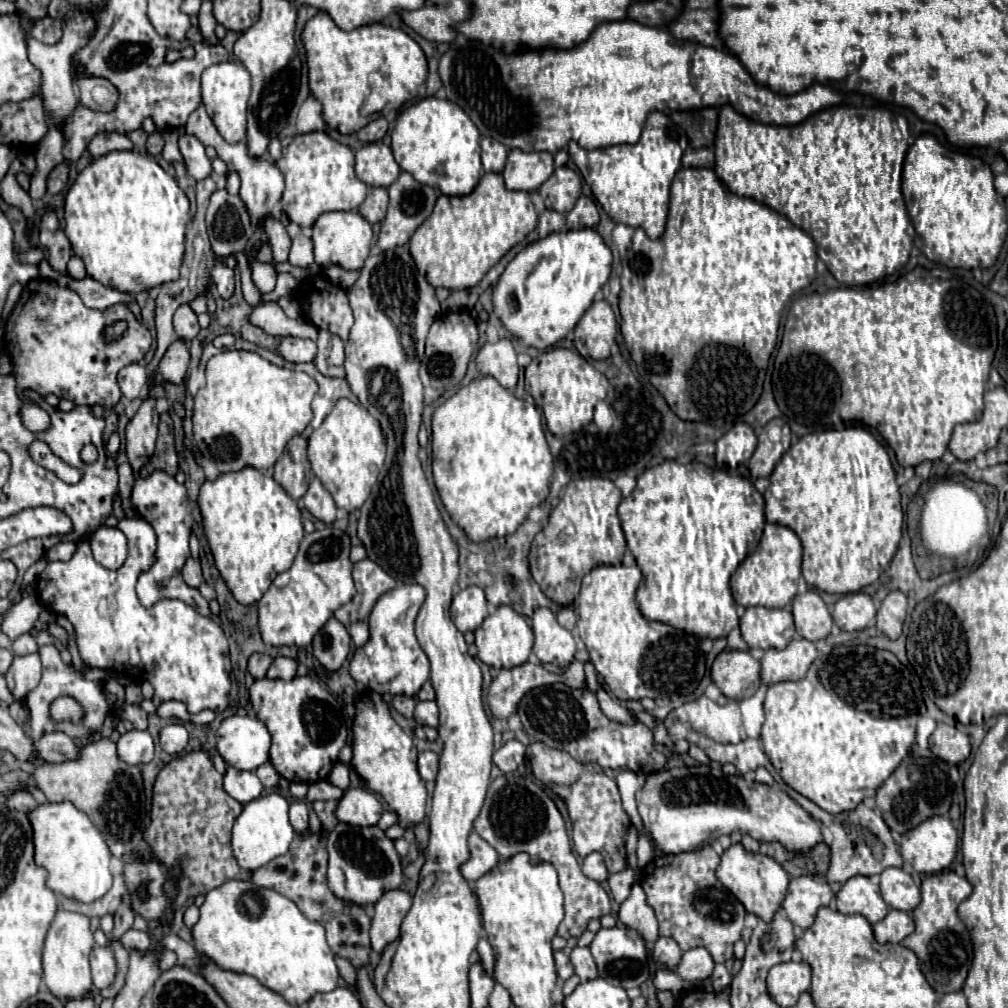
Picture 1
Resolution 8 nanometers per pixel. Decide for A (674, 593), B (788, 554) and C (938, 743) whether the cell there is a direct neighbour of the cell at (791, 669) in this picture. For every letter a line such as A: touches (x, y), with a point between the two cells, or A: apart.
A: apart
B: apart
C: apart

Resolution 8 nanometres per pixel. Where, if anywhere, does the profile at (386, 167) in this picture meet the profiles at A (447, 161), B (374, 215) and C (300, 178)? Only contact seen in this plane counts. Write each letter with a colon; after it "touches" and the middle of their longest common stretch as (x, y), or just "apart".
A: touches (394, 158)
B: touches (378, 186)
C: touches (355, 173)

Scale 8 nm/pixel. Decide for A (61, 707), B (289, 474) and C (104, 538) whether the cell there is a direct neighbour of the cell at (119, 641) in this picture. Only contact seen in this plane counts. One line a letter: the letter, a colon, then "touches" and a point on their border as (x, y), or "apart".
A: apart
B: apart
C: touches (102, 564)

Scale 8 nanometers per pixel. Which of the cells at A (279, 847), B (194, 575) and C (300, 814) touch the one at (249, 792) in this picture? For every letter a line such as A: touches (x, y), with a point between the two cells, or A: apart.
A: touches (252, 800)
B: apart
C: apart

